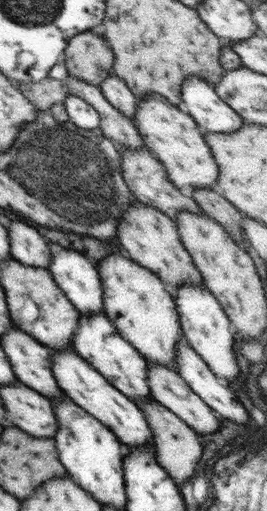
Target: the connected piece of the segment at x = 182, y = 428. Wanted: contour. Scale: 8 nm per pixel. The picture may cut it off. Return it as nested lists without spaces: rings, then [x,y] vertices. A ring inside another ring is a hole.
[[[146,399],[138,405],[151,428],[157,461],[162,468],[165,468],[165,472],[170,474],[174,484],[182,488],[190,480],[190,477],[194,476],[196,464],[198,464],[200,456],[202,456],[204,440],[191,426],[188,426],[181,418],[178,418],[176,414],[162,406],[158,401]]]

